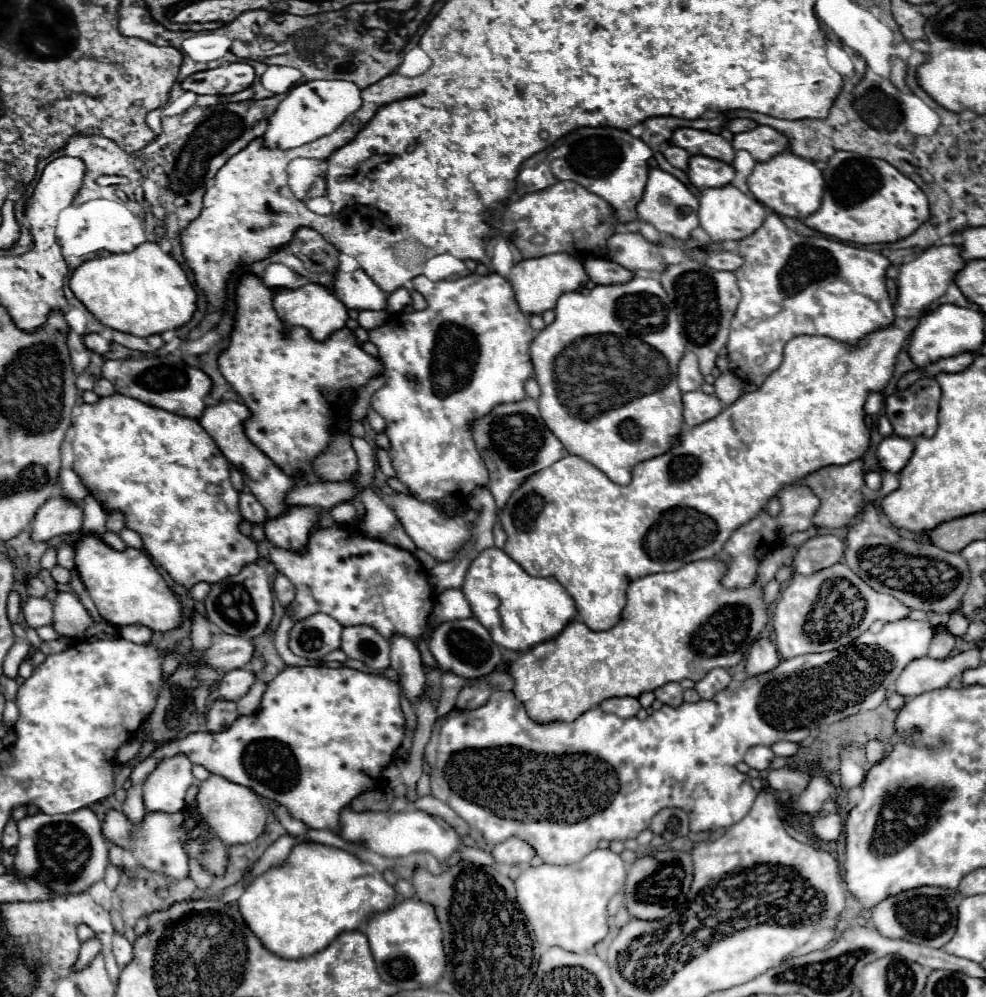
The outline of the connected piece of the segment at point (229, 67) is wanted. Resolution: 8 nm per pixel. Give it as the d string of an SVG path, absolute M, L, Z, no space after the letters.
M234 62L234 64L222 64L214 70L204 70L190 74L182 88L190 90L194 94L234 94L244 88L248 88L254 82L256 74L254 68L246 62Z

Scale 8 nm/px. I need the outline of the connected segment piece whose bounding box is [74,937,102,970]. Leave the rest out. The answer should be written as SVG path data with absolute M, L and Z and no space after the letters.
M94 937L81 945L78 960L74 965L74 970L82 970L87 967L94 957L101 951L101 942L98 937Z

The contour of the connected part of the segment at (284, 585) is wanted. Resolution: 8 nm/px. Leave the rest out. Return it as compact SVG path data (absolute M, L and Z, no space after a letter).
M278 574L278 576L274 578L274 594L276 594L276 598L280 600L282 606L288 606L288 604L294 600L296 588L294 588L294 584L292 584L286 576Z

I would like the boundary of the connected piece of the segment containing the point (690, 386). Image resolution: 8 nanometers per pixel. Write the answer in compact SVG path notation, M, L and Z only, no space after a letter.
M686 352L678 364L678 386L682 392L692 392L700 390L704 378L698 370L698 358L694 352Z

